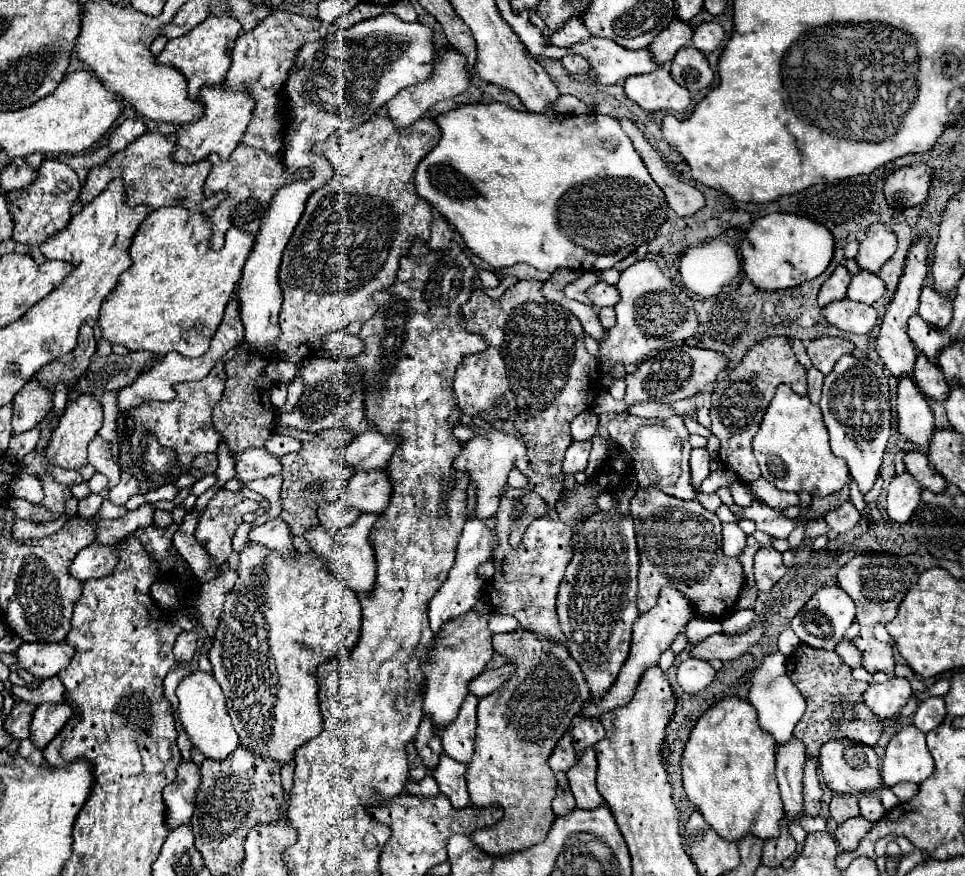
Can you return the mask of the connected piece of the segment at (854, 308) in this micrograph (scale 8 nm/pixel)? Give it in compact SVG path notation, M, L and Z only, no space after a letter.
M847 298L825 306L821 312L829 320L829 324L853 334L867 334L877 326L877 310L873 306L851 302Z

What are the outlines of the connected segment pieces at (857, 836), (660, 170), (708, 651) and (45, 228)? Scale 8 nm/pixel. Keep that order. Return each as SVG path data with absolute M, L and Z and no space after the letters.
M863 816L857 818L849 818L843 824L837 826L835 830L835 840L841 846L841 850L853 850L859 846L861 838L869 832L869 828L873 826L873 822L865 820Z
M619 118L621 128L625 130L625 134L631 138L635 150L639 152L639 156L643 158L651 178L657 182L657 186L661 186L669 208L677 214L677 216L691 216L697 210L701 210L705 206L705 198L703 194L689 184L679 182L667 168L667 164L661 160L661 156L653 150L653 146L649 144L649 140L641 134L641 130L629 120L629 118Z
M755 626L749 628L741 634L713 634L709 638L705 638L703 642L699 642L693 648L693 656L695 658L703 658L703 660L711 660L711 658L719 658L719 660L733 660L743 656L753 644L761 642L761 638L765 636L765 628L763 626Z
M45 160L39 166L39 176L37 180L25 188L23 192L7 192L7 200L9 200L9 212L13 216L13 240L15 242L23 242L27 244L33 252L31 258L35 260L35 264L43 264L47 258L37 252L39 246L49 240L49 236L55 236L57 232L61 232L61 228L65 228L71 220L71 206L73 202L79 198L79 190L81 184L77 180L77 174L61 164L59 160Z

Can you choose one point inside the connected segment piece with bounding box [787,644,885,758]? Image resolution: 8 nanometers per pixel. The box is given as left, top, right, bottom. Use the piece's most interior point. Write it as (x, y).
(834, 709)

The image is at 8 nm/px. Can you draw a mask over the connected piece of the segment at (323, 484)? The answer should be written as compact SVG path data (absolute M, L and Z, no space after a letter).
M331 428L321 430L311 442L301 442L301 450L297 454L287 454L281 458L281 474L283 474L283 486L281 486L281 504L283 512L281 518L289 524L291 532L295 536L301 536L309 526L319 524L317 520L317 508L321 502L341 498L345 492L345 484L349 484L353 476L353 466L345 462L345 448L353 442L355 434L349 432L349 428Z

